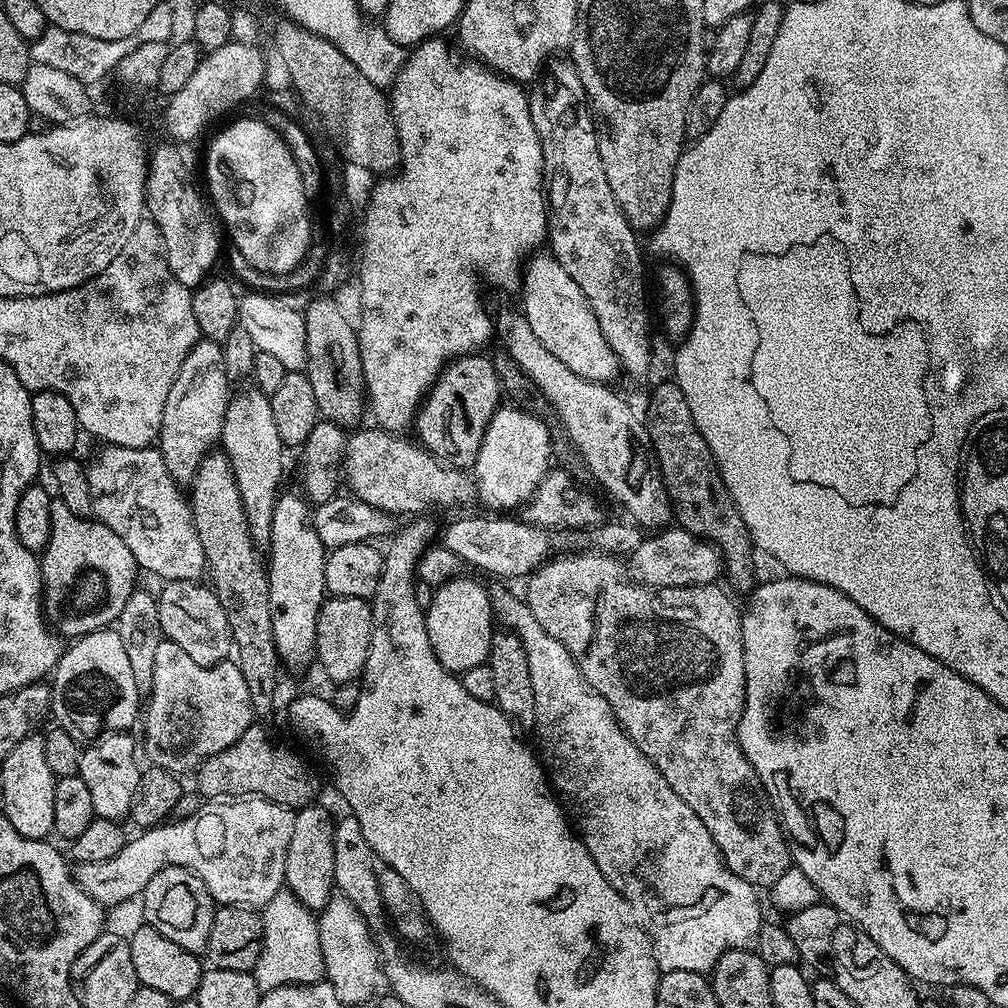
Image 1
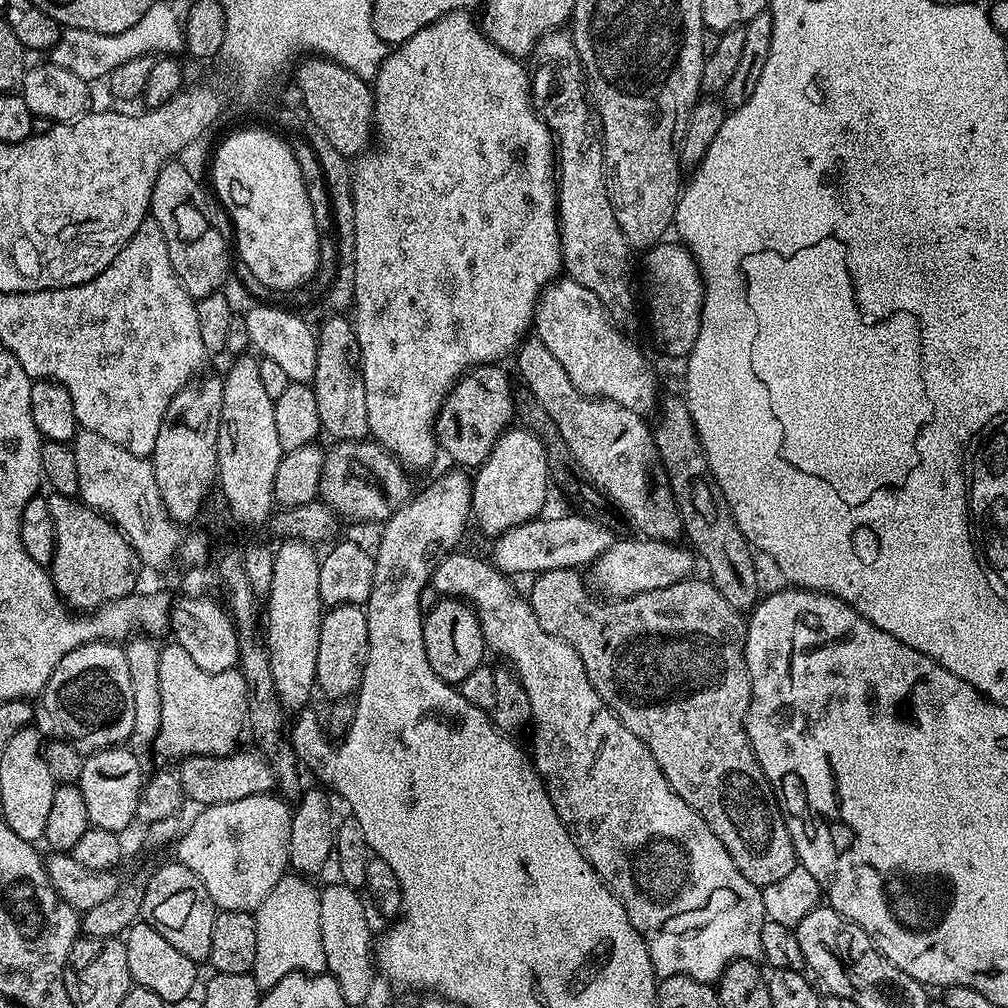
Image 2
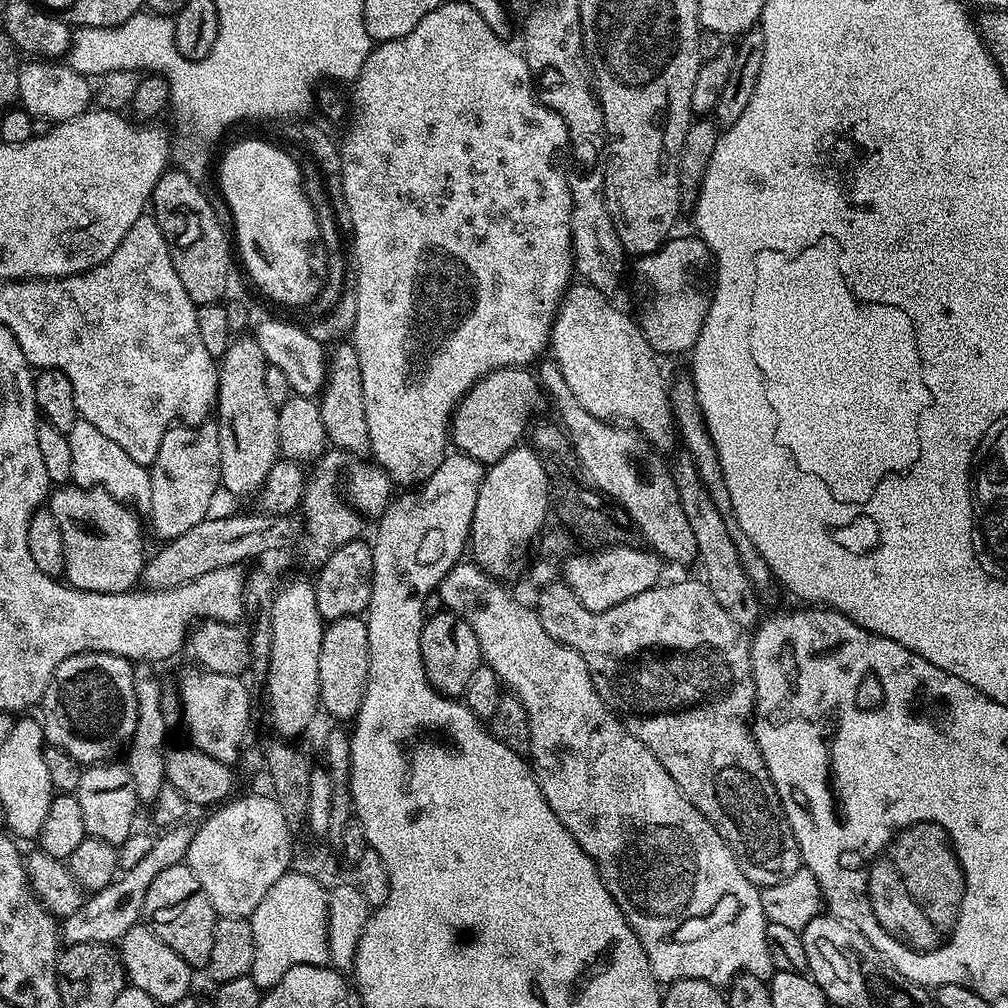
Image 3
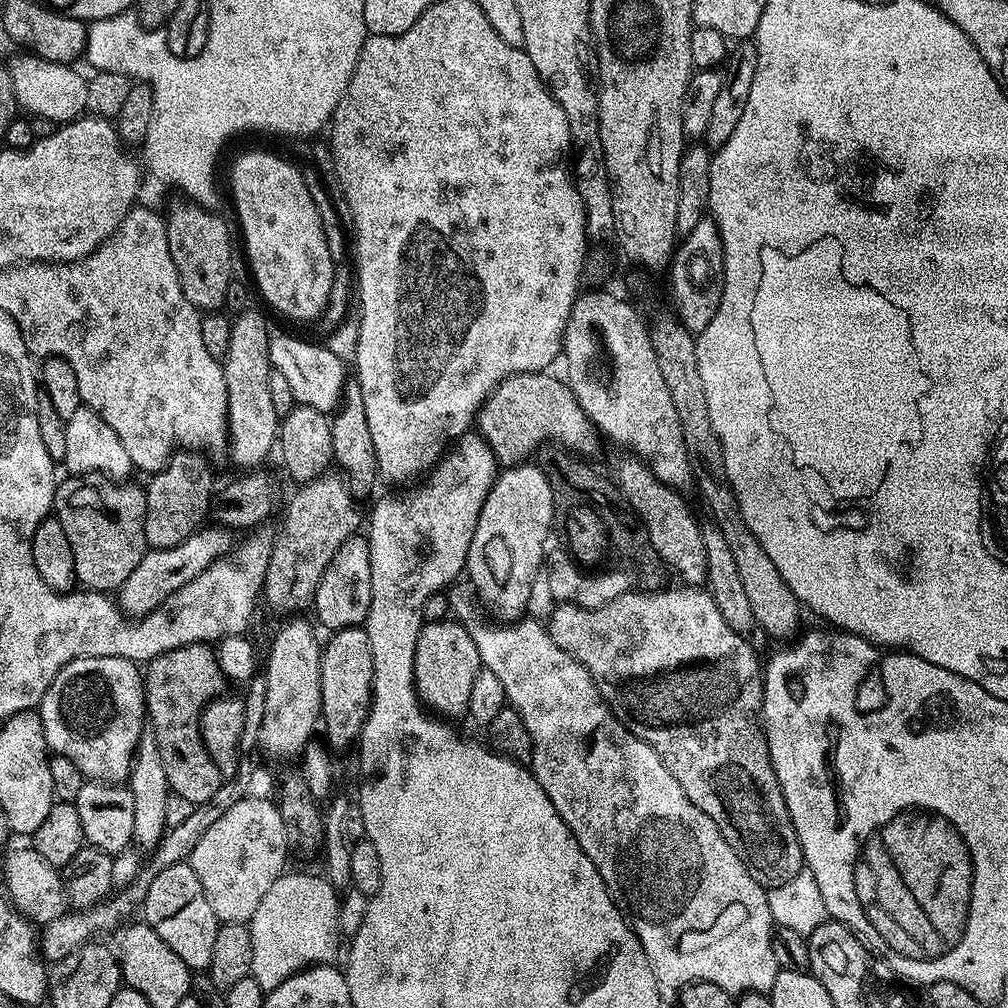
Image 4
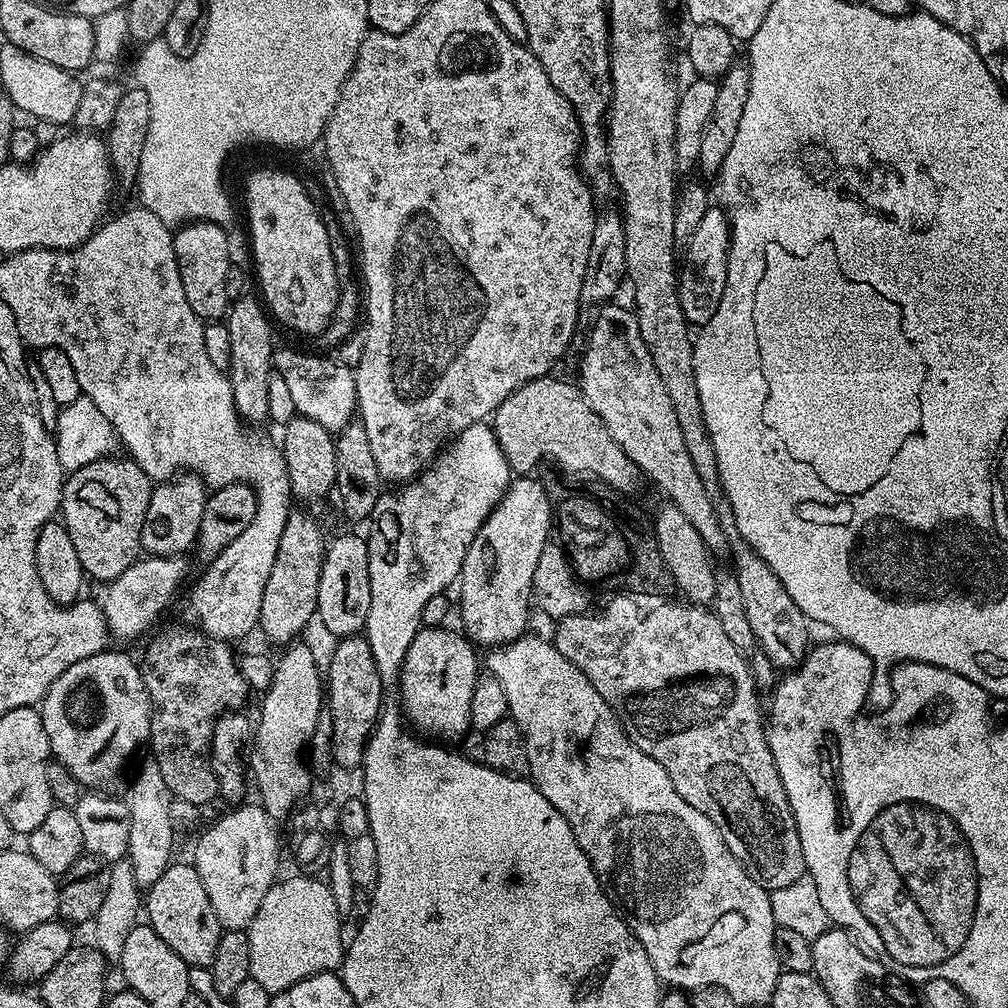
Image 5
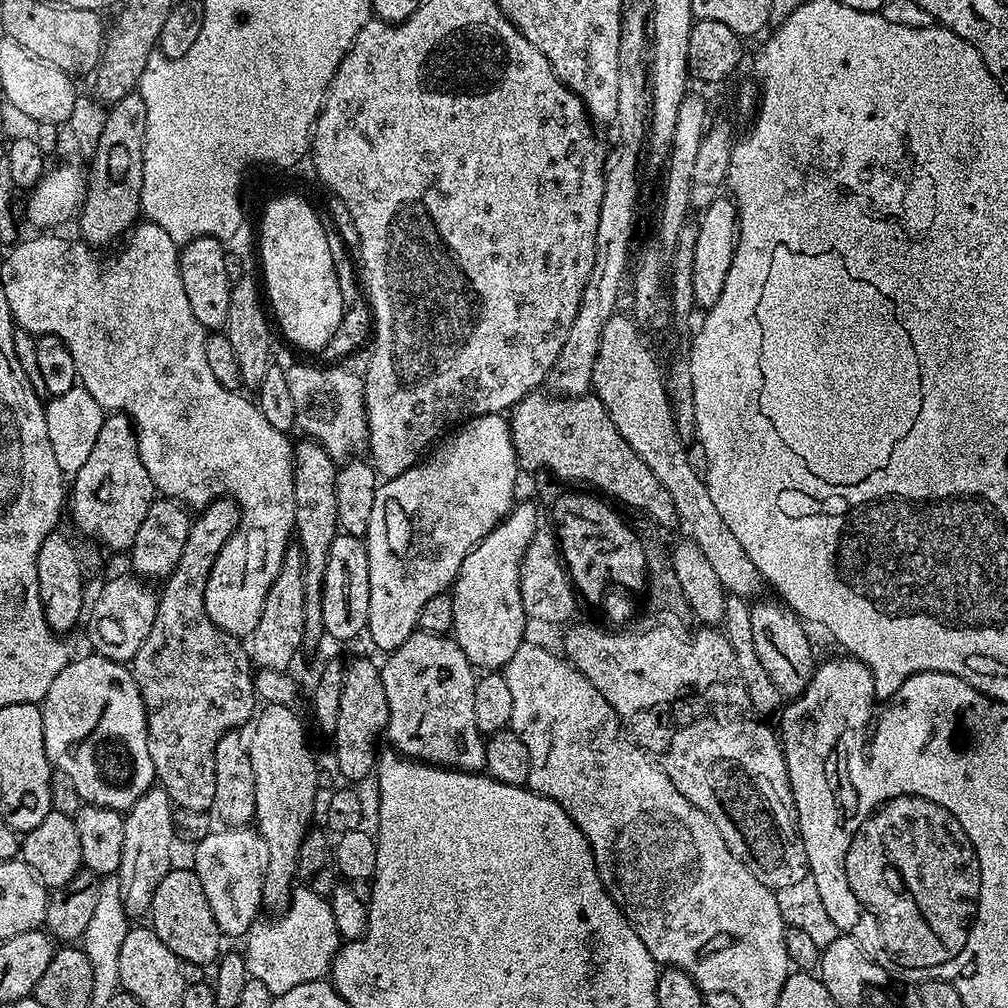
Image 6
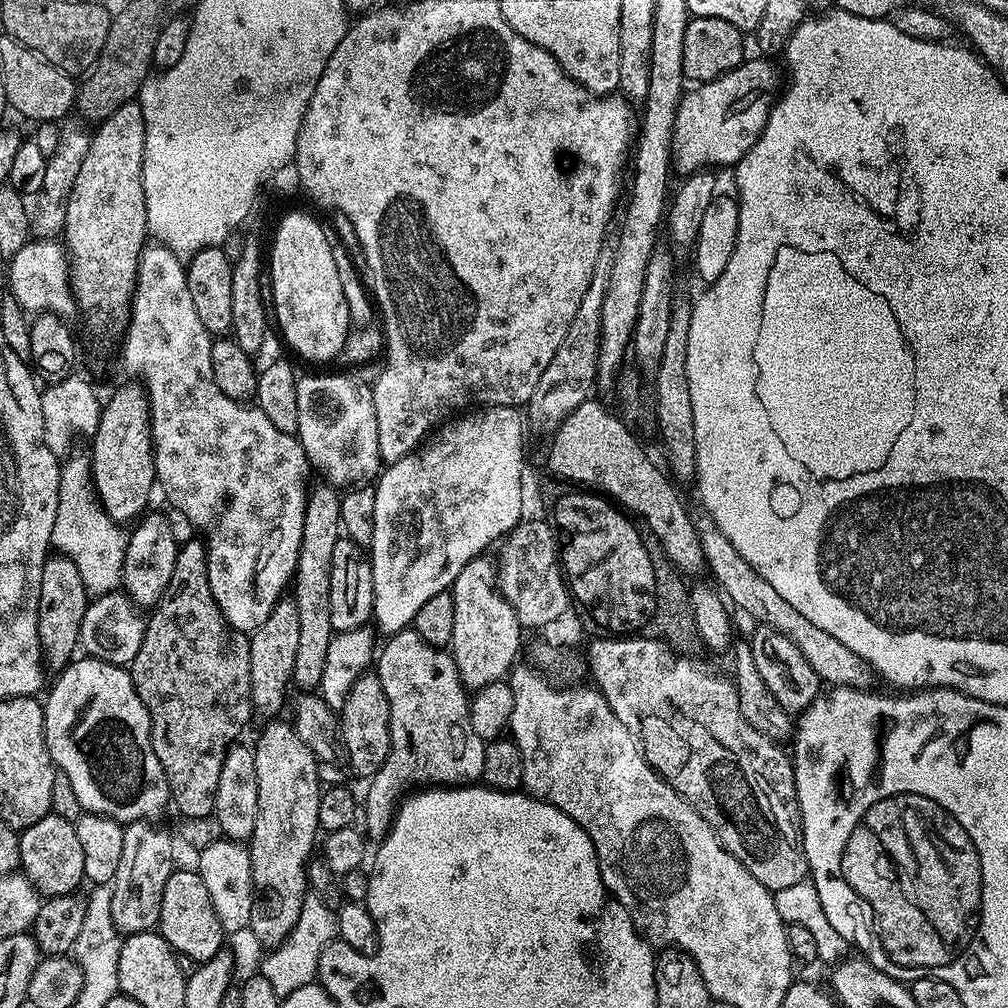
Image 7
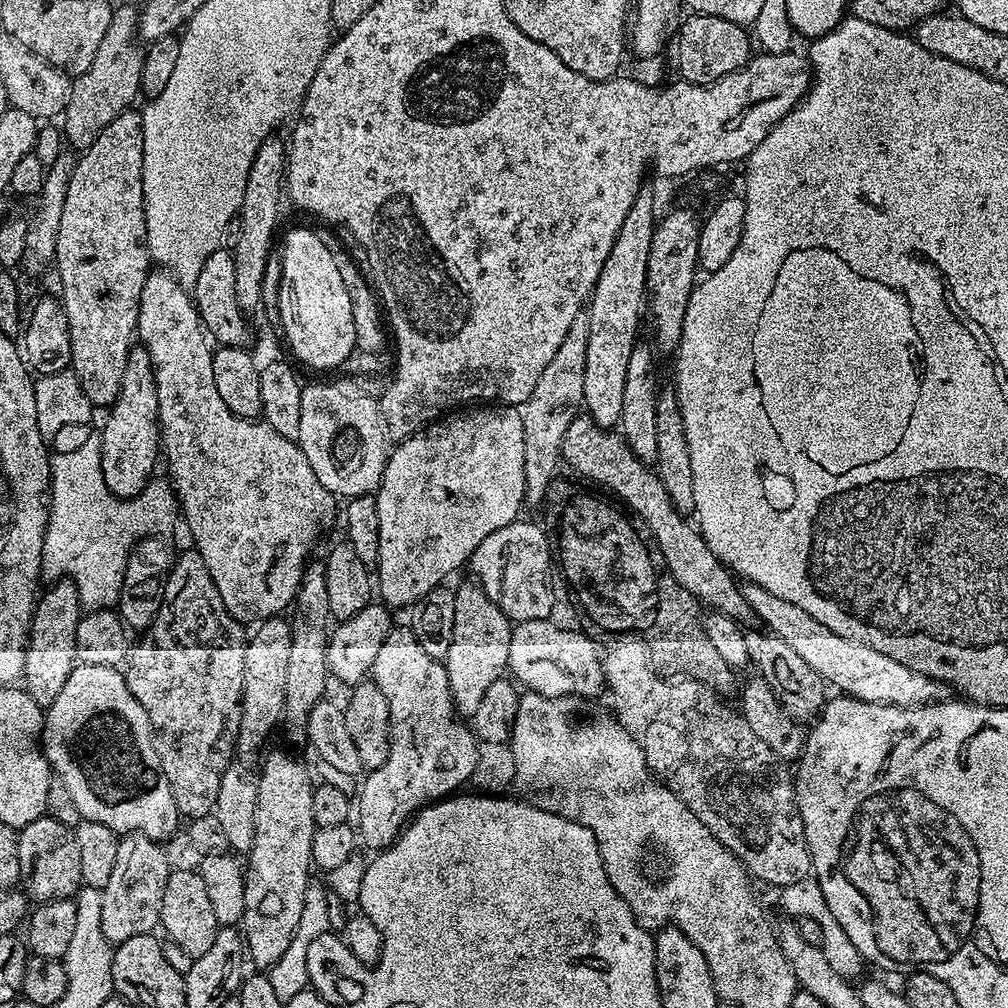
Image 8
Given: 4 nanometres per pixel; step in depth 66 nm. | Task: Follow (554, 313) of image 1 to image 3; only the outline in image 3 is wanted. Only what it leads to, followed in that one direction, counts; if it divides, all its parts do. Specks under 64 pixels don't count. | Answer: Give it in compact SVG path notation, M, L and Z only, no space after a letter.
M583 282L573 283L569 287L552 323L551 359L562 370L562 378L566 378L566 386L570 386L574 398L578 398L578 402L590 414L599 420L634 426L657 452L667 454L678 444L678 429L668 401L666 380L664 384L664 376L660 373L661 361L648 344L639 323L633 317L631 320L622 309L615 308L608 300L611 299L605 293Z

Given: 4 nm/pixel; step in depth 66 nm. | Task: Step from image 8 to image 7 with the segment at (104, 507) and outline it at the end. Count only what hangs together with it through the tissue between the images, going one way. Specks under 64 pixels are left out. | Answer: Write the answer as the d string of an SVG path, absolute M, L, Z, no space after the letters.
M75 456L65 459L60 470L60 505L52 531L52 548L59 555L68 556L70 562L78 566L84 589L89 597L95 598L121 587L129 533L123 532L120 529L123 527L104 513L104 507L96 499L89 457Z

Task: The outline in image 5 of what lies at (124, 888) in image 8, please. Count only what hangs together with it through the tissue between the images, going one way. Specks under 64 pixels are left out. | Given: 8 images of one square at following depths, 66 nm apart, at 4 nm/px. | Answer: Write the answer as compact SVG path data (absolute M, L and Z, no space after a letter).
M155 762L148 765L132 780L132 789L126 793L130 810L130 846L127 860L132 863L134 882L140 890L147 890L162 878L168 865L173 863L172 836L174 830L170 826L170 802L174 799L170 786L166 786L166 778L162 778L162 770L158 770Z

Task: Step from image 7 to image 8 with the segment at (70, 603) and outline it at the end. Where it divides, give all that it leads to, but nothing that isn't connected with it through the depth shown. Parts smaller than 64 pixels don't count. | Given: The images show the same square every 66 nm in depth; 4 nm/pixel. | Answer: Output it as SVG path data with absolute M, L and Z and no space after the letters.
M61 578L51 585L48 593L41 595L36 602L36 611L32 613L32 628L28 632L28 643L24 649L23 687L38 702L42 709L50 705L62 694L66 680L76 669L76 647L74 634L78 634L78 622L82 615L80 595L72 581Z

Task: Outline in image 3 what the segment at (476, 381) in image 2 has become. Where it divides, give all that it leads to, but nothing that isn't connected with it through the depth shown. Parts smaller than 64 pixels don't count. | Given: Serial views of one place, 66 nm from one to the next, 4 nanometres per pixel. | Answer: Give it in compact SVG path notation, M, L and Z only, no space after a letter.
M524 366L499 368L478 381L460 400L452 413L450 440L455 451L474 458L482 466L497 464L510 450L514 450L525 439L530 428L530 419L543 404L546 393L539 379L528 373Z

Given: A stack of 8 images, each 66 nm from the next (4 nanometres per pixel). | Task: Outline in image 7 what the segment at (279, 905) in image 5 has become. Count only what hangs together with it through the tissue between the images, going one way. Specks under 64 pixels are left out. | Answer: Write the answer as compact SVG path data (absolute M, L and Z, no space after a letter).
M315 898L305 899L302 914L298 914L298 922L294 930L275 948L267 953L268 957L258 968L259 975L274 986L274 994L281 998L294 994L298 986L306 986L316 980L318 958L326 945L332 943L336 936L336 917L322 902Z

